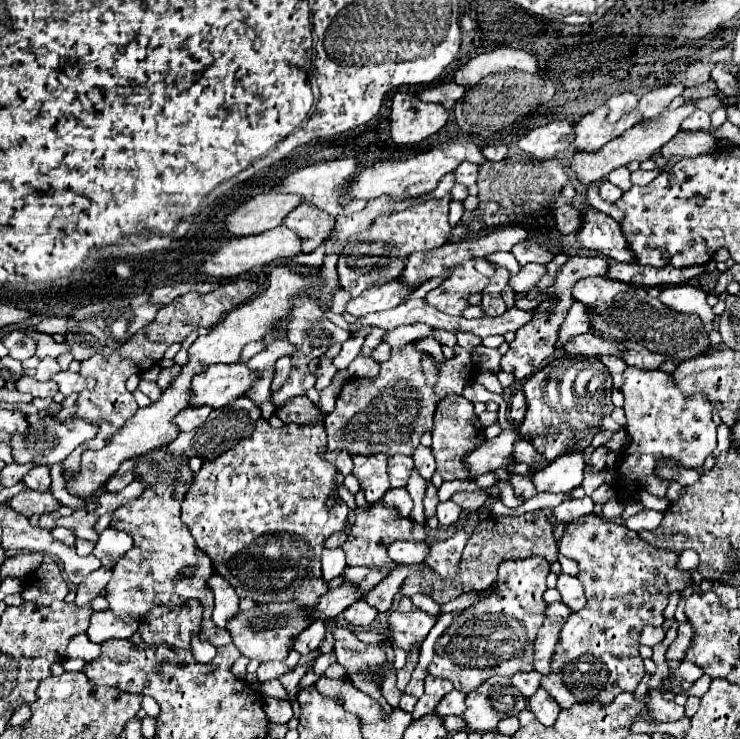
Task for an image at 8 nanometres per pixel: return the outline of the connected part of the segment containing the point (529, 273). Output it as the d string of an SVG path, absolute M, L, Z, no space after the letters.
M526 264L516 276L510 278L510 286L518 292L526 292L530 288L536 286L536 282L546 274L546 268L542 268L540 264Z

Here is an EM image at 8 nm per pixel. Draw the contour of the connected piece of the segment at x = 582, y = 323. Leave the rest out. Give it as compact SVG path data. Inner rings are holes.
M576 300L572 302L572 306L566 314L566 320L560 326L560 340L558 340L558 350L556 350L560 356L564 354L562 346L566 344L566 340L570 340L576 334L584 334L590 330L590 324L592 324L590 314L592 314L592 310L588 306L584 306L582 302L576 302Z

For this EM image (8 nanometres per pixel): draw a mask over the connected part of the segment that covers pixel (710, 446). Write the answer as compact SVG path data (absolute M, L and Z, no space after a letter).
M626 368L622 392L626 396L624 412L628 426L634 426L632 444L626 448L622 456L622 464L618 466L618 474L624 482L638 484L650 494L664 498L666 496L666 480L654 476L654 468L658 460L672 458L680 466L702 466L706 456L716 448L716 424L712 420L712 404L702 400L702 396L694 396L686 400L678 388L672 384L672 376L660 370L640 370Z

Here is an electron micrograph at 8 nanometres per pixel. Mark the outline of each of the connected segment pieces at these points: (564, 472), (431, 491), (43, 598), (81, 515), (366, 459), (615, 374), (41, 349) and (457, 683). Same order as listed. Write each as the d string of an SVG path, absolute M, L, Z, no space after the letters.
M570 454L560 456L554 460L554 464L548 464L546 468L538 470L534 474L534 486L538 492L550 492L560 494L568 492L582 484L582 470L584 470L584 454Z
M426 482L426 496L424 496L424 508L426 508L426 518L432 518L436 514L436 506L438 506L438 488L432 486L432 482Z
M45 555L42 564L24 578L24 590L20 596L26 602L36 602L40 606L50 606L54 600L64 600L68 586L60 574L60 569L51 557Z
M90 500L84 510L78 510L78 512L74 512L68 518L60 518L60 520L56 520L56 524L74 530L78 538L96 542L98 540L98 534L94 532L94 524L98 520L98 516L96 516L96 504L98 504L96 500Z
M354 454L352 460L354 460L352 476L360 482L360 488L366 494L366 502L374 504L390 488L388 474L386 474L386 460L388 458L384 454L372 454L372 456Z
M602 356L602 362L610 370L610 374L614 378L614 386L618 388L622 384L622 372L626 368L626 362L622 358L618 358L618 356Z
M30 332L34 336L34 340L38 342L38 352L36 356L42 360L42 358L58 358L60 354L66 354L70 352L70 346L66 342L58 344L52 340L52 336L48 334L40 334L40 332Z
M542 556L504 560L498 568L498 578L492 584L494 592L462 610L438 638L428 674L446 678L456 690L468 694L496 674L512 676L516 672L530 672L534 660L532 642L546 618L542 594L546 592L548 572L548 560Z

